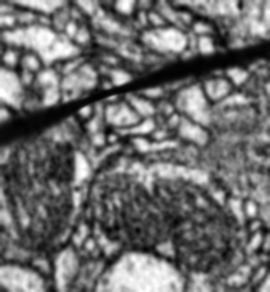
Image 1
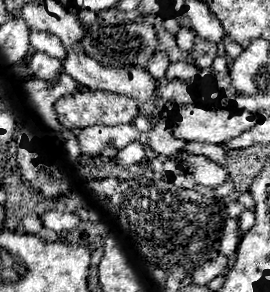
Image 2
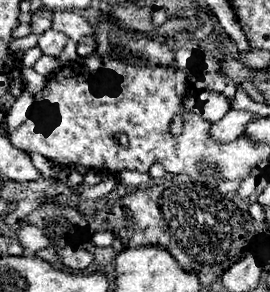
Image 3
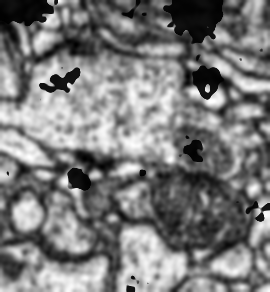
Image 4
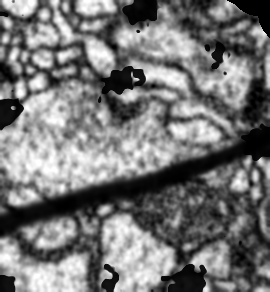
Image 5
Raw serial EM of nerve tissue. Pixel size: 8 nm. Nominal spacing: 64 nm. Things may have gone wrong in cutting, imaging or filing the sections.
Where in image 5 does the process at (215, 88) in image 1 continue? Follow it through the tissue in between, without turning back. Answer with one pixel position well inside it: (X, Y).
(202, 132)

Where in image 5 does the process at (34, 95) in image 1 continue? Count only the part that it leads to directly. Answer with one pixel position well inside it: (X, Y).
(42, 59)

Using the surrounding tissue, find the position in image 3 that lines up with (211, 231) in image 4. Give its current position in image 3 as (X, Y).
(217, 247)

